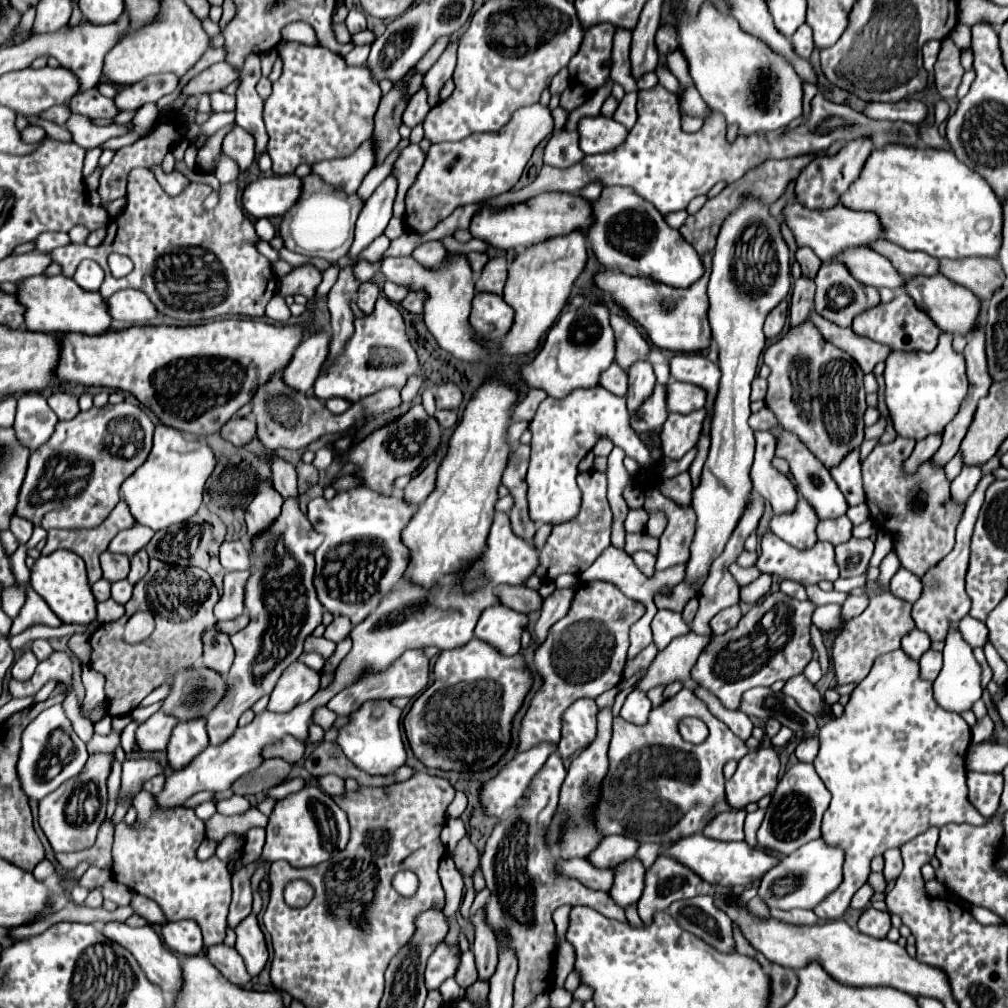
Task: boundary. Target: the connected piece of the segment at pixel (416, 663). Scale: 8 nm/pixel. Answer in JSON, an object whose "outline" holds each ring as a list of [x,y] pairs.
{"outline":[[[407,650],[399,660],[395,660],[391,664],[391,668],[383,670],[383,672],[367,672],[363,674],[363,678],[359,678],[359,682],[353,682],[351,686],[343,688],[339,694],[335,694],[329,702],[327,708],[337,712],[339,716],[347,716],[351,710],[359,708],[363,702],[373,700],[373,698],[397,698],[397,696],[407,696],[413,698],[419,692],[423,692],[429,686],[429,658],[423,654],[423,650]]]}

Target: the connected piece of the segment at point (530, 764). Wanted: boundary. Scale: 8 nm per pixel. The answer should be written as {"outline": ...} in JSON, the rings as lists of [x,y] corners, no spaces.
{"outline":[[[539,742],[539,746],[533,746],[531,750],[517,754],[515,760],[509,762],[499,772],[499,776],[487,782],[481,790],[483,810],[489,816],[499,816],[507,808],[513,808],[523,798],[531,778],[537,774],[537,770],[543,768],[543,762],[547,762],[547,758],[555,750],[557,744]]]}

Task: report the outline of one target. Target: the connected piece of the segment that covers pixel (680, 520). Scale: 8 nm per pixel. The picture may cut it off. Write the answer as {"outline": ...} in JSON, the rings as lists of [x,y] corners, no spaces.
{"outline":[[[657,488],[647,492],[645,494],[645,510],[649,514],[653,514],[655,510],[663,510],[667,512],[669,516],[669,524],[665,528],[665,532],[661,534],[661,546],[659,546],[659,556],[657,556],[657,564],[655,568],[657,570],[665,570],[665,568],[671,568],[675,564],[681,564],[681,562],[687,562],[689,560],[689,546],[691,546],[691,540],[693,540],[693,534],[695,534],[695,512],[691,506],[679,506],[677,502],[665,498]]]}

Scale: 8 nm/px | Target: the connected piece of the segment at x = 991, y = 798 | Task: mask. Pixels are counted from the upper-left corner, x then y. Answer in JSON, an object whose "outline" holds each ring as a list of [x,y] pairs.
{"outline":[[[967,772],[967,788],[971,804],[979,810],[979,814],[987,818],[999,808],[999,798],[1003,792],[1003,776]]]}

